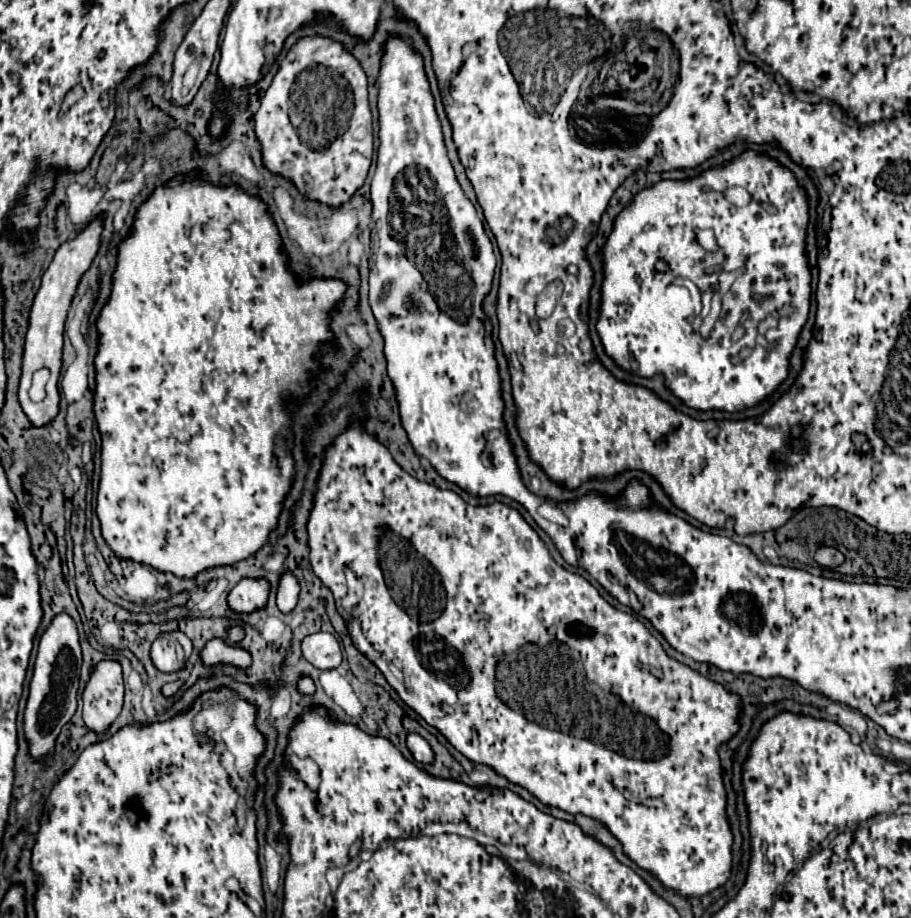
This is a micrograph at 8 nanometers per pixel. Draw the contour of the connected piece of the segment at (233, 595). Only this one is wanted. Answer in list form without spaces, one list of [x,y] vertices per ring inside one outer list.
[[[242,579],[228,593],[228,607],[236,613],[254,613],[266,607],[270,593],[270,581],[260,579]]]

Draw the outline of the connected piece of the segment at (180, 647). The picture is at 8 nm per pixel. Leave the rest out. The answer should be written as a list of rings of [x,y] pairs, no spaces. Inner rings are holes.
[[[180,631],[160,634],[150,649],[152,663],[162,673],[174,673],[174,671],[182,669],[190,657],[190,653],[192,653],[192,643]]]

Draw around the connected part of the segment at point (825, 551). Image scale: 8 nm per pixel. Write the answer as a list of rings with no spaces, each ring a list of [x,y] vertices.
[[[820,547],[816,551],[816,561],[822,565],[822,567],[828,567],[828,569],[836,569],[838,565],[842,565],[844,561],[844,555],[834,549],[834,547]]]

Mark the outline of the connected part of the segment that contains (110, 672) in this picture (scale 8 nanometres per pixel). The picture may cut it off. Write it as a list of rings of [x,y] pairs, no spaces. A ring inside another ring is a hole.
[[[102,661],[90,675],[90,681],[82,693],[84,699],[84,723],[94,733],[104,733],[122,709],[124,685],[122,669],[116,661]]]

